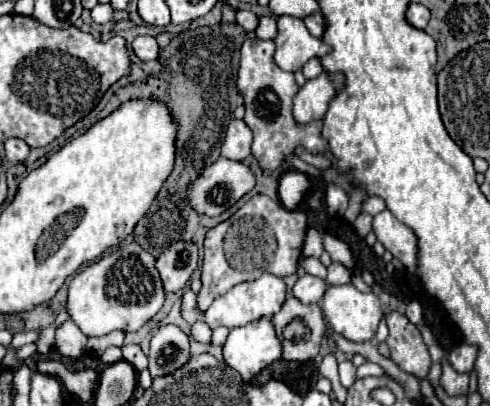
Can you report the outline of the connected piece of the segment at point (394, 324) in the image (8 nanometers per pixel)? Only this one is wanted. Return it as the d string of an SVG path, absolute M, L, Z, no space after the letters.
M396 311L386 315L386 323L390 329L386 339L386 345L390 349L390 359L402 371L414 375L418 381L426 379L432 359L422 341L418 327L412 325L406 315L400 315Z

